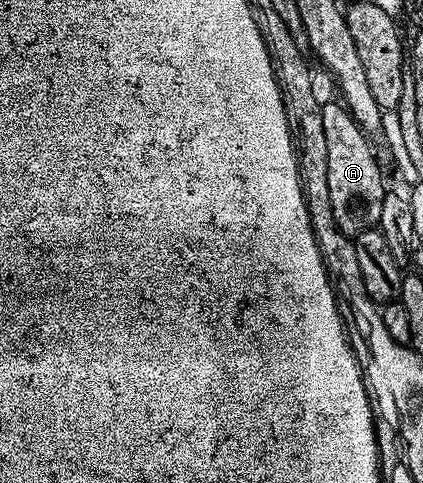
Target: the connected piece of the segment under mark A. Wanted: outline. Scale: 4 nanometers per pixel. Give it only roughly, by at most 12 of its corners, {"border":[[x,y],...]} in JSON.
{"border":[[324,103],[329,202],[354,238],[378,225],[383,172],[342,103]]}

